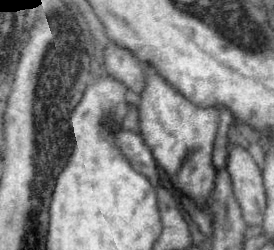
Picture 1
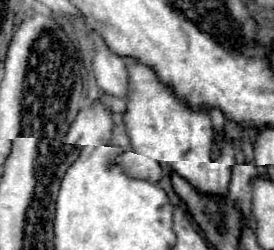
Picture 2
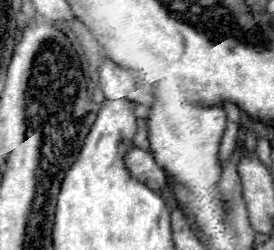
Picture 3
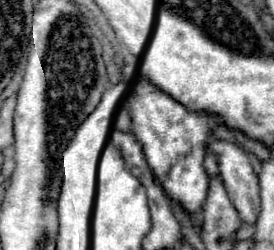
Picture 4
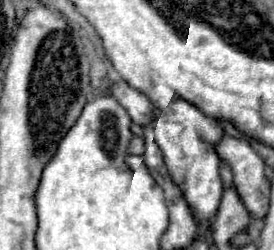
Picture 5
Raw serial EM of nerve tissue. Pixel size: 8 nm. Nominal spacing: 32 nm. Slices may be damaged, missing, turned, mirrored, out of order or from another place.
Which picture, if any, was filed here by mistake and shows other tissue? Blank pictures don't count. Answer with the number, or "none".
none

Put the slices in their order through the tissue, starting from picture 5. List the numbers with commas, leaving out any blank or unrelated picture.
5, 4, 1, 3, 2

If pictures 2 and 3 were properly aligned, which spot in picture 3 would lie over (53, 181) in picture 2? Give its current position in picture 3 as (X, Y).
(54, 183)

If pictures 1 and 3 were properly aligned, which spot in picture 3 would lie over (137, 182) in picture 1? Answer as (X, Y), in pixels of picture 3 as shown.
(151, 200)

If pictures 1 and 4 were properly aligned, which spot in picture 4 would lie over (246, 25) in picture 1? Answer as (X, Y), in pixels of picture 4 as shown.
(233, 24)

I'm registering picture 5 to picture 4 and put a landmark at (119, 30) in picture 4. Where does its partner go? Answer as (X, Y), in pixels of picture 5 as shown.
(108, 49)

